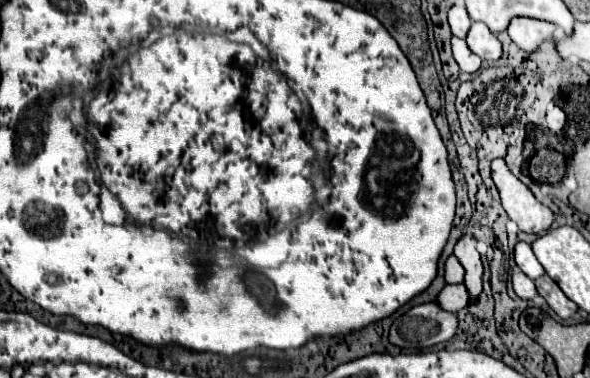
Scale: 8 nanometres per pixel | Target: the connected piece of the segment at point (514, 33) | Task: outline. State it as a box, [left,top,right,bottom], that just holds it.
[509,17,555,51]

